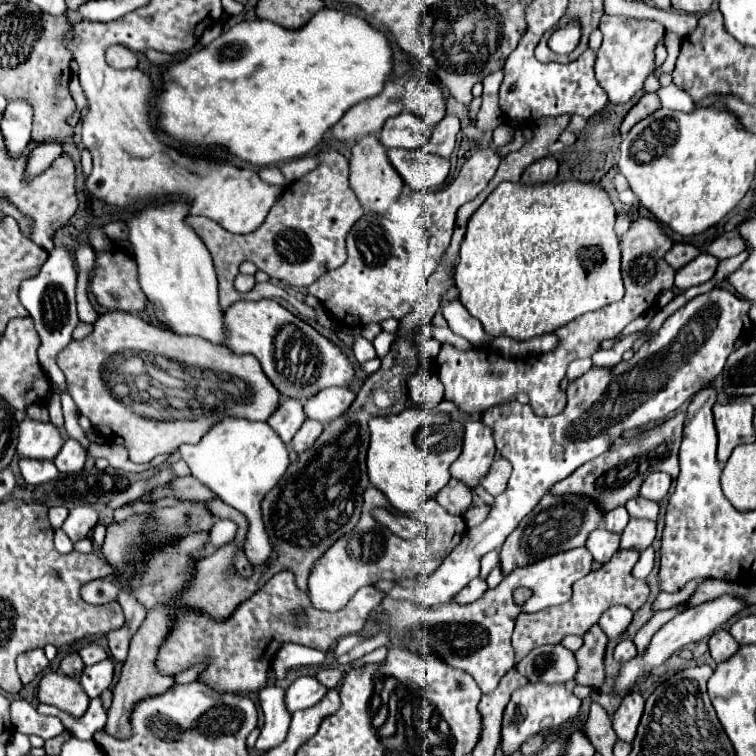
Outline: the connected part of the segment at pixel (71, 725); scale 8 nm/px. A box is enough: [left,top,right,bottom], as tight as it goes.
[37,698,107,740]

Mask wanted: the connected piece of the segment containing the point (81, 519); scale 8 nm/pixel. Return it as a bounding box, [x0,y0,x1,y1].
[63,506,97,542]

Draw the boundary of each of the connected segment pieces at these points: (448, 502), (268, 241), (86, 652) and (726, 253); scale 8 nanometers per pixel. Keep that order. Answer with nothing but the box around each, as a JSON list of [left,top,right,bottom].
[[435,478,471,516],[187,148,365,310],[79,644,107,666],[707,230,745,260]]

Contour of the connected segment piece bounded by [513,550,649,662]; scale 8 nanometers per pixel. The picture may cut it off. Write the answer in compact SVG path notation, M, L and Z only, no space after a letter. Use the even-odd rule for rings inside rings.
M619 550L607 564L603 564L599 570L589 572L585 578L575 582L573 588L573 598L567 604L545 608L539 612L521 612L515 620L515 632L513 632L513 648L517 652L515 662L519 662L523 656L527 656L533 648L541 644L559 644L567 634L583 636L593 624L597 624L601 612L605 612L611 606L623 604L631 608L633 612L639 610L647 596L647 584L645 580L637 580L631 576L631 568L639 560L639 552L635 550Z

